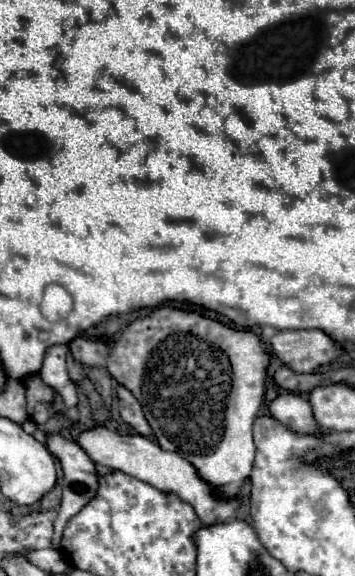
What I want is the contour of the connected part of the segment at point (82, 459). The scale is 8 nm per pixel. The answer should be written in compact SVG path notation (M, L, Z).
M25 420L21 426L23 426L23 430L25 430L27 434L31 434L35 440L39 440L41 444L45 444L47 450L49 450L53 456L57 456L57 460L61 462L61 468L63 468L63 502L61 502L61 508L59 508L59 516L57 516L57 520L55 520L55 532L53 532L53 540L51 540L51 548L59 548L59 546L57 546L57 540L61 540L61 534L63 534L63 528L65 528L67 520L69 520L71 516L75 516L75 514L91 500L91 496L95 496L95 488L97 488L99 476L97 476L97 472L95 472L93 460L77 446L77 442L67 440L67 438L63 438L61 434L43 432L33 420Z

